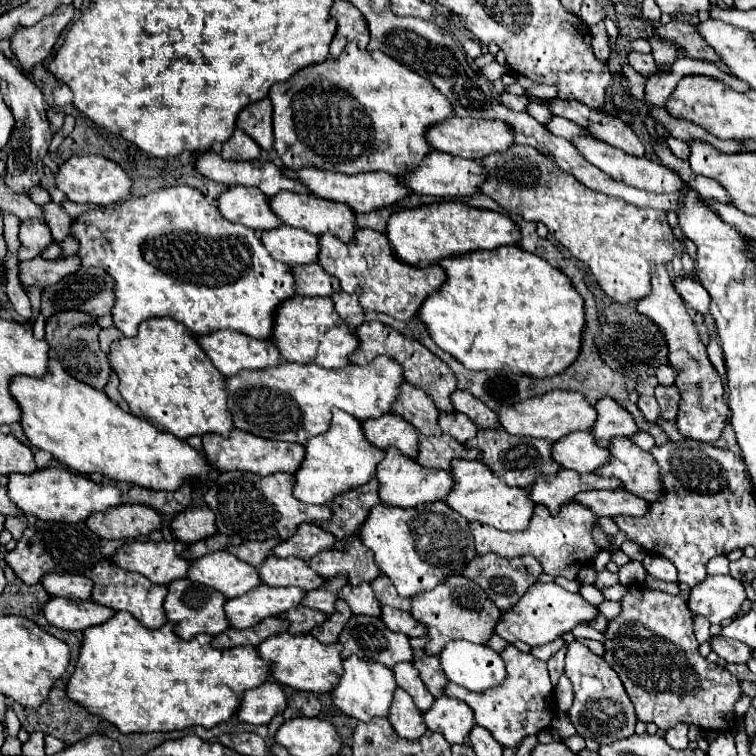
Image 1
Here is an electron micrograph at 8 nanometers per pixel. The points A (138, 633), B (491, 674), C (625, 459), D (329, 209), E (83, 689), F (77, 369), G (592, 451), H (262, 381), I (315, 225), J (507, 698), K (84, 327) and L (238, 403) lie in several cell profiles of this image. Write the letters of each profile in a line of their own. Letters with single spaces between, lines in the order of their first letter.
A E
B
C
D I
F K
G
H L
J

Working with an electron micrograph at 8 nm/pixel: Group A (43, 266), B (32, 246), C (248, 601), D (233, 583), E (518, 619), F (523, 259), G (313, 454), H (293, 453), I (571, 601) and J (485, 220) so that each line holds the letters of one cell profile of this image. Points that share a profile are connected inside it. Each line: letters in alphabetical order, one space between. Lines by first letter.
A
B
C
D
E I
F
G
H
J

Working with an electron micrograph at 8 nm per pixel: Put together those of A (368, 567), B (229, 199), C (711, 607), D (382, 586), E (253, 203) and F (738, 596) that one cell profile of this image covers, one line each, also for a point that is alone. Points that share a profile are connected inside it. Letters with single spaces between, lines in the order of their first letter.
A
B E
C F
D

